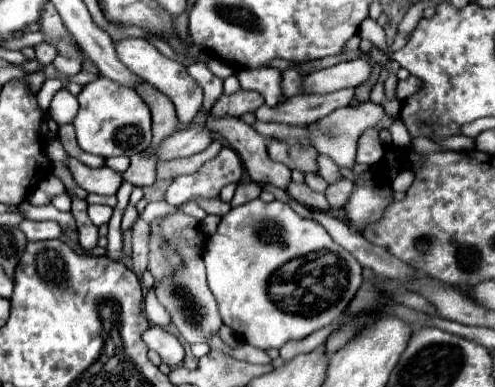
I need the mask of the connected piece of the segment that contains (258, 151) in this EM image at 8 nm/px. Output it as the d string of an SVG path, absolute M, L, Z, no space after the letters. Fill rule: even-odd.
M205 113L205 117L207 117L207 127L213 133L221 135L237 151L237 155L241 157L241 161L243 161L249 177L255 183L259 183L259 185L273 185L273 187L279 187L279 189L287 191L287 187L291 183L291 169L287 169L283 163L275 163L275 161L269 159L265 137L261 137L251 125L247 125L239 117L229 117L229 115L225 115L225 117L213 117L211 113Z

